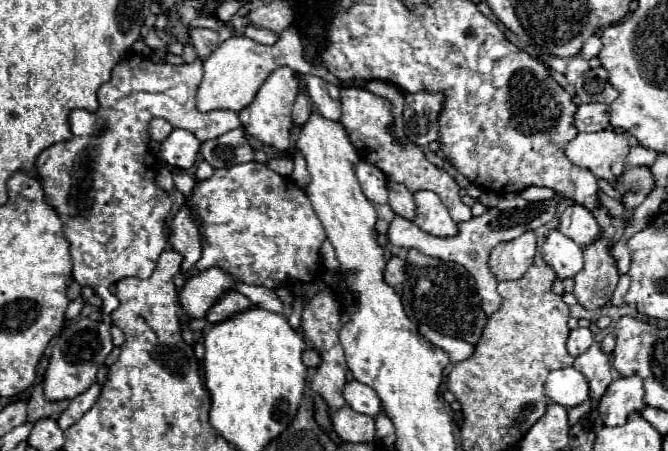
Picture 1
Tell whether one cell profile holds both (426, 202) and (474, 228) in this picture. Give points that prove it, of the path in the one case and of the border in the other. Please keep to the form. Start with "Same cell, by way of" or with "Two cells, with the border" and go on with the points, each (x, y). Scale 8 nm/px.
Two cells, with the border (413, 221), (425, 233), (442, 238), (454, 237), (458, 233), (458, 224)

